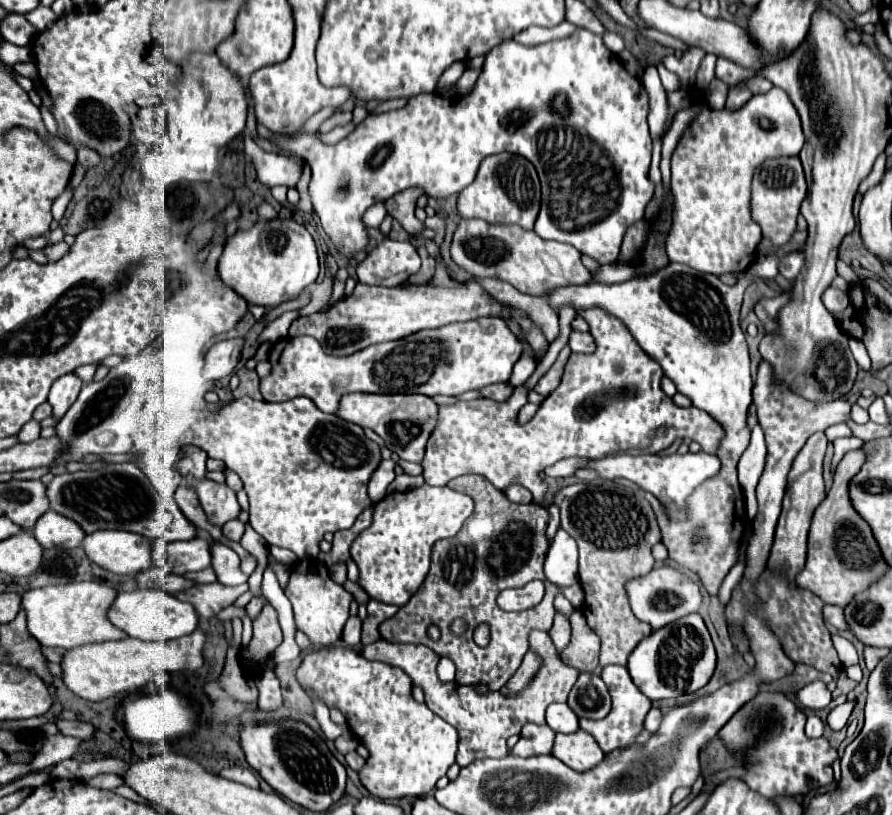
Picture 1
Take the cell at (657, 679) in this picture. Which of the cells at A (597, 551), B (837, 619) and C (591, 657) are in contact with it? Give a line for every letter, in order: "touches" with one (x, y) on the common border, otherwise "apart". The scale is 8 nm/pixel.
A: touches (637, 644)
B: apart
C: apart

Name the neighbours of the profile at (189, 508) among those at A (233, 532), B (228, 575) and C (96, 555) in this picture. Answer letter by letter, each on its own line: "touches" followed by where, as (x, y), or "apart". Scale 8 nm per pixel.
A: touches (227, 536)
B: touches (227, 546)
C: apart

